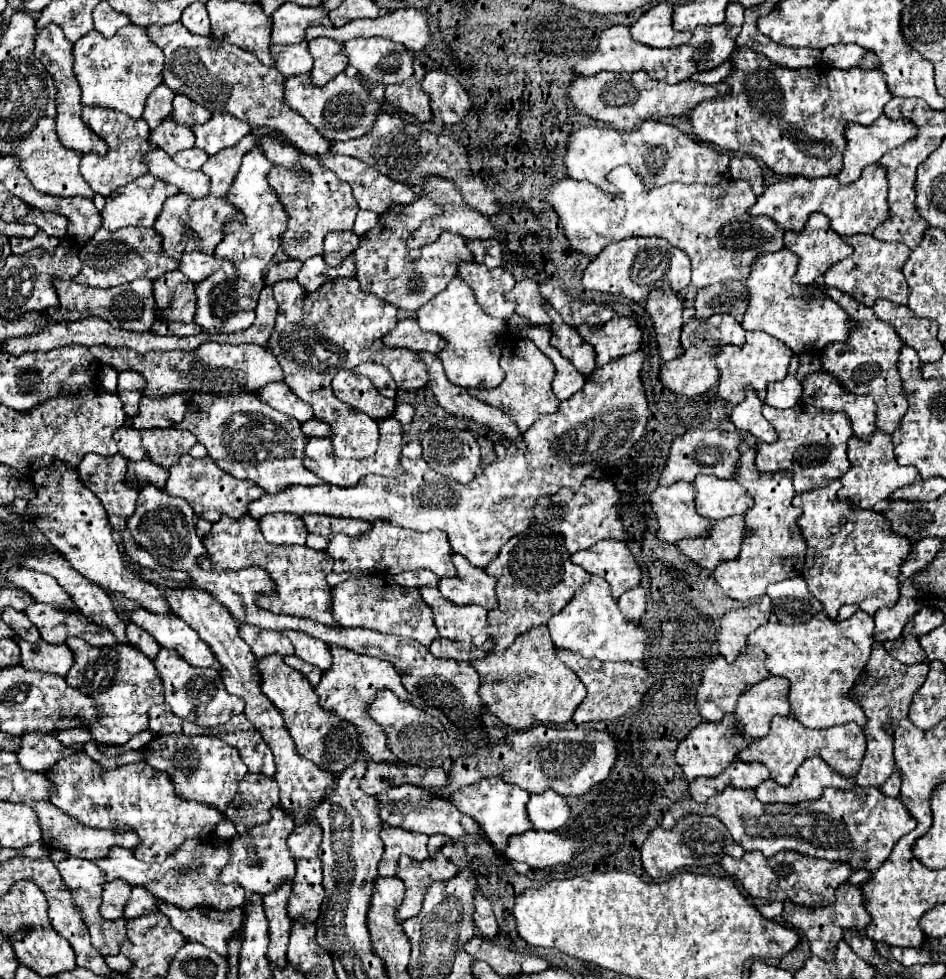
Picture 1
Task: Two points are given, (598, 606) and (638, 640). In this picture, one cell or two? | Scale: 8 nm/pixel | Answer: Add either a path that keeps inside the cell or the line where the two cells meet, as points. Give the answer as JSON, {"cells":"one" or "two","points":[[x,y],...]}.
{"cells":"one","points":[[611,633]]}

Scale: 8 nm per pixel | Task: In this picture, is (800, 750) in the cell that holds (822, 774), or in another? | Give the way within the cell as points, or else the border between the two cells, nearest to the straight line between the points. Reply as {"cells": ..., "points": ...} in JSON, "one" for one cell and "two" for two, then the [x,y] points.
{"cells":"two","points":[[771,779],[782,786],[788,786],[788,784],[792,783],[798,768],[808,758],[813,757],[820,757],[838,774],[855,779]]}

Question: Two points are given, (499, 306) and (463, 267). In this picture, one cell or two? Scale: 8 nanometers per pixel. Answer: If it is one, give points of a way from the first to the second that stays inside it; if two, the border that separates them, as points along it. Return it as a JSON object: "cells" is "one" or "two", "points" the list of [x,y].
{"cells":"one","points":[[498,297],[490,299],[473,283]]}

